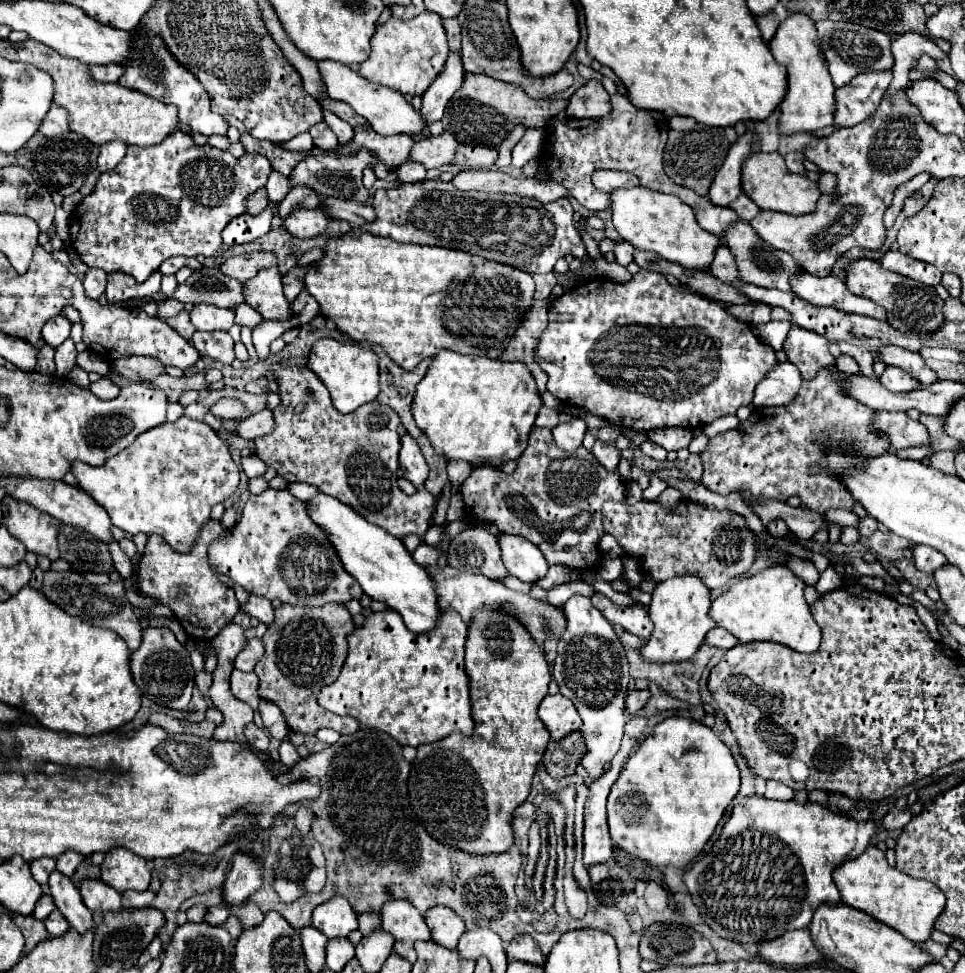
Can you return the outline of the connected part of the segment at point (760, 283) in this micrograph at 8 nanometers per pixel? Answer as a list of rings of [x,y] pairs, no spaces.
[[[737,219],[735,225],[731,225],[727,229],[725,237],[725,245],[731,251],[731,255],[735,257],[737,269],[739,269],[739,279],[743,283],[751,283],[757,287],[767,287],[767,289],[779,289],[779,291],[789,291],[791,293],[791,285],[789,285],[789,277],[799,271],[801,267],[793,261],[791,255],[785,255],[785,251],[777,251],[775,247],[763,243],[763,239],[759,239],[759,235],[755,233],[753,227],[749,227],[747,221]]]

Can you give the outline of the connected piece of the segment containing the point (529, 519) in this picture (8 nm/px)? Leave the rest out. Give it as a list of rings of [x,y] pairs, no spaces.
[[[533,429],[529,435],[529,445],[517,459],[517,469],[505,475],[497,467],[477,467],[461,487],[465,507],[479,521],[493,521],[501,533],[523,535],[535,547],[539,547],[549,565],[563,565],[575,571],[589,571],[599,565],[599,541],[605,535],[601,523],[601,505],[605,501],[625,501],[627,483],[623,483],[619,471],[607,471],[591,451],[579,447],[577,451],[563,451],[555,445],[551,429]]]

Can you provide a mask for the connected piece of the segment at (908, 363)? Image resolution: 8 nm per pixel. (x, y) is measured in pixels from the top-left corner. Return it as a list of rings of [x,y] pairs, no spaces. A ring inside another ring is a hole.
[[[887,345],[887,347],[881,347],[875,353],[875,361],[877,359],[883,361],[885,365],[895,365],[895,367],[901,367],[907,373],[915,375],[915,379],[921,381],[923,387],[929,387],[931,383],[937,381],[937,375],[925,365],[923,357],[917,351],[909,351],[909,349],[901,349],[901,347]]]

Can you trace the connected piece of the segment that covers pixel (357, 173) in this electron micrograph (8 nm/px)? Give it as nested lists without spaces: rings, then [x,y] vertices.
[[[365,147],[357,149],[355,155],[343,155],[337,157],[333,153],[329,155],[305,155],[297,165],[295,171],[291,173],[291,183],[293,185],[305,185],[315,189],[319,195],[325,197],[337,197],[337,199],[355,199],[365,203],[369,199],[369,191],[363,187],[361,177],[365,169]]]

